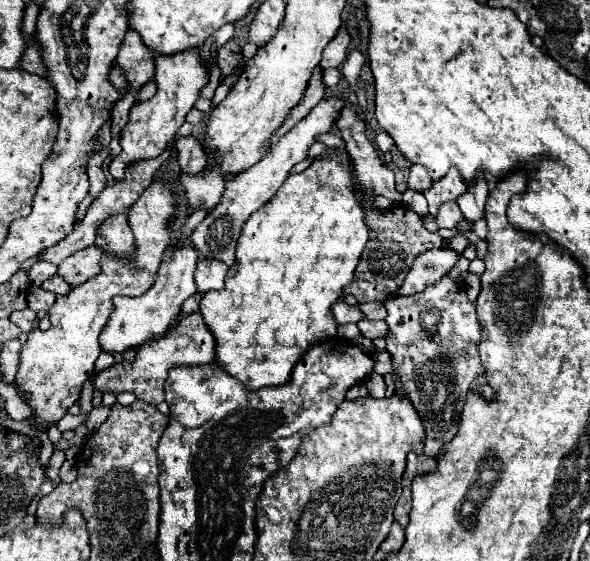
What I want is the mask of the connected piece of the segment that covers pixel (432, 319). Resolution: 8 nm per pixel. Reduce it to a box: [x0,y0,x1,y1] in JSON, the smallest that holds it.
[385,276,493,434]

